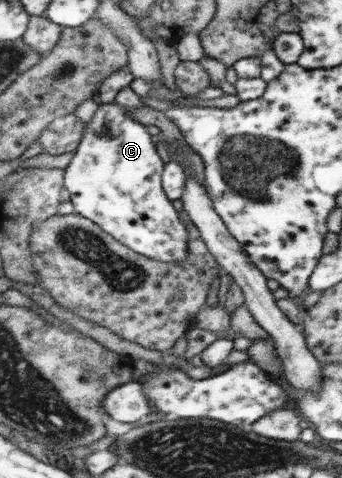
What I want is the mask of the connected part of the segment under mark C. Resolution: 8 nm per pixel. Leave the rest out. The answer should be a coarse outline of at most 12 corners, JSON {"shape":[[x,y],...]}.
{"shape":[[100,104],[63,186],[135,253],[188,260],[147,126]]}

